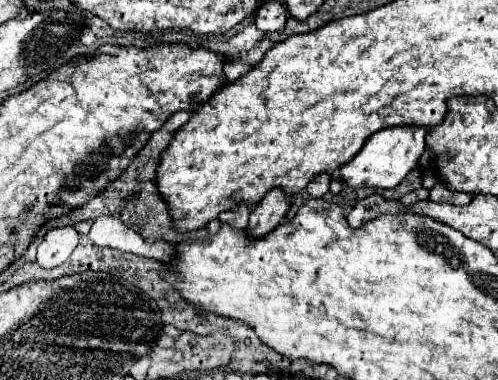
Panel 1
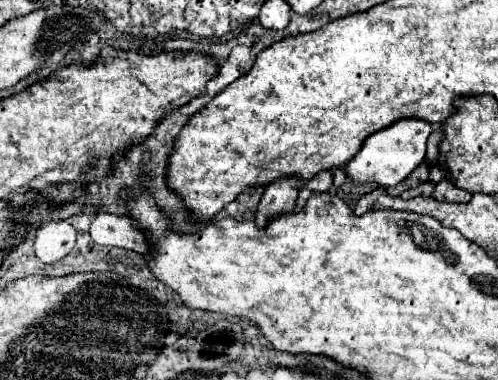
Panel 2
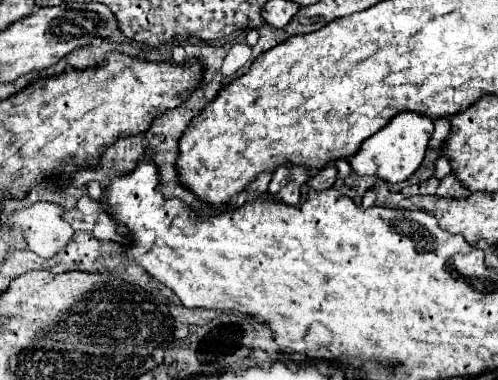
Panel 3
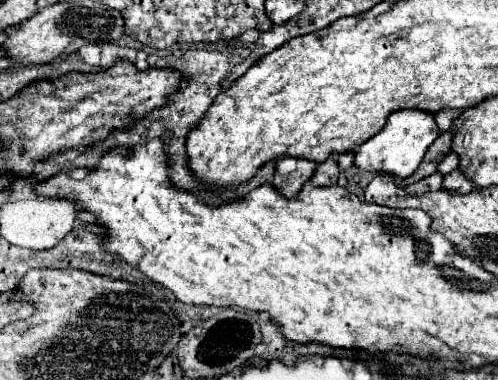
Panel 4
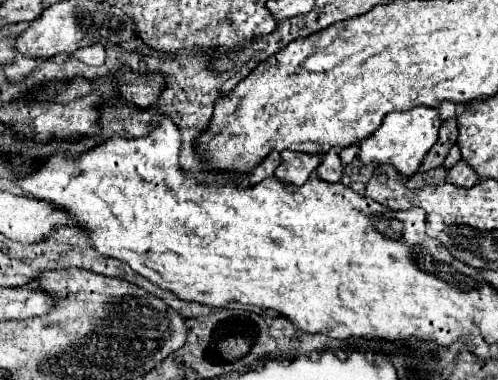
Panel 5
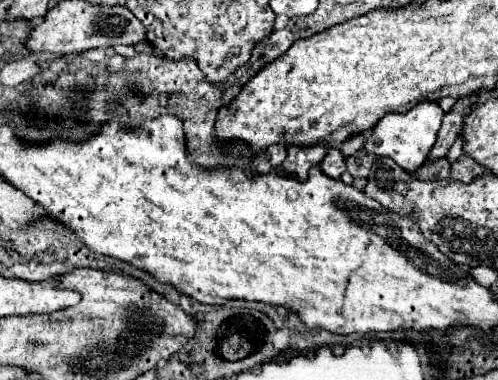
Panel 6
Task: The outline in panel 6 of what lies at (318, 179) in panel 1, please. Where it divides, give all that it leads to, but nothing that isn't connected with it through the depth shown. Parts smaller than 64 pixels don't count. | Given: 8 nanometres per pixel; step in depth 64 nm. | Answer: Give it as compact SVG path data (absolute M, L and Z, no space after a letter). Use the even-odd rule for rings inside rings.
M330 148L328 154L324 156L324 160L320 162L320 168L324 174L328 174L332 178L340 178L342 172L346 172L346 160L338 148Z

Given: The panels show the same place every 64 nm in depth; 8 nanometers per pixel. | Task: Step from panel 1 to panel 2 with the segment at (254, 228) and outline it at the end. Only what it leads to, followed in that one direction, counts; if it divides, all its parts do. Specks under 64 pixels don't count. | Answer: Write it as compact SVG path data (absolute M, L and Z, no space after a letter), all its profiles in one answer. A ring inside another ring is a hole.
M282 176L266 186L266 192L258 204L256 224L264 226L268 218L284 212L292 212L298 198L298 188L302 180L298 176Z

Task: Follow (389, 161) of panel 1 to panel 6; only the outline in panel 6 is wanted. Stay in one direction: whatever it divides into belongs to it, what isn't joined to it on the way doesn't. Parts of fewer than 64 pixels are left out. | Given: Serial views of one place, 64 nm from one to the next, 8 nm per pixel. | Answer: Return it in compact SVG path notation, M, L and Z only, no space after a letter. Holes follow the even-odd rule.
M422 100L418 102L412 110L404 114L386 114L374 128L372 136L366 140L364 148L366 152L372 152L376 156L388 156L392 158L398 166L402 166L408 172L416 172L428 158L428 152L432 150L436 142L436 134L440 130L444 118L444 110L438 106L438 102L432 100Z

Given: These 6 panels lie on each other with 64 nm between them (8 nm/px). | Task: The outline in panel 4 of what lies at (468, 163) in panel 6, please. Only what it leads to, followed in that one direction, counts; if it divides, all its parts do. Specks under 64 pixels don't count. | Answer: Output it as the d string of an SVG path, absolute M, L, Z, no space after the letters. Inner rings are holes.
M458 168L452 170L450 174L444 176L444 186L446 190L452 190L452 192L460 192L460 194L468 194L472 192L476 186L468 180L468 176L464 176L464 172L460 172Z

